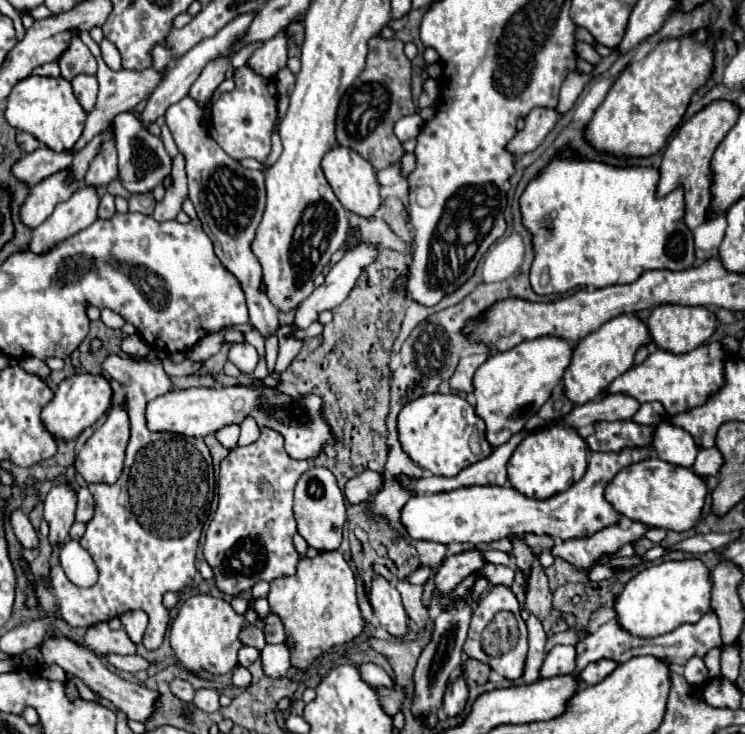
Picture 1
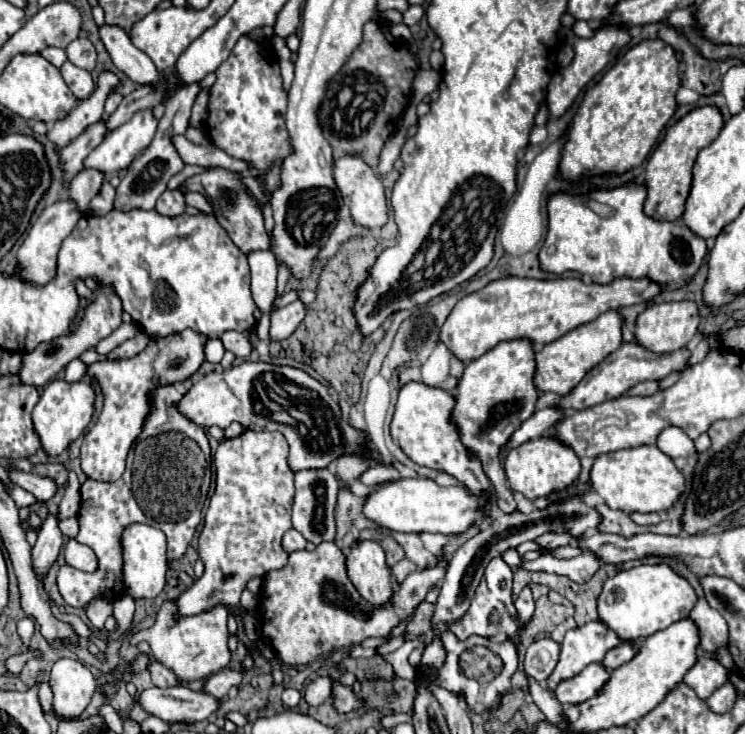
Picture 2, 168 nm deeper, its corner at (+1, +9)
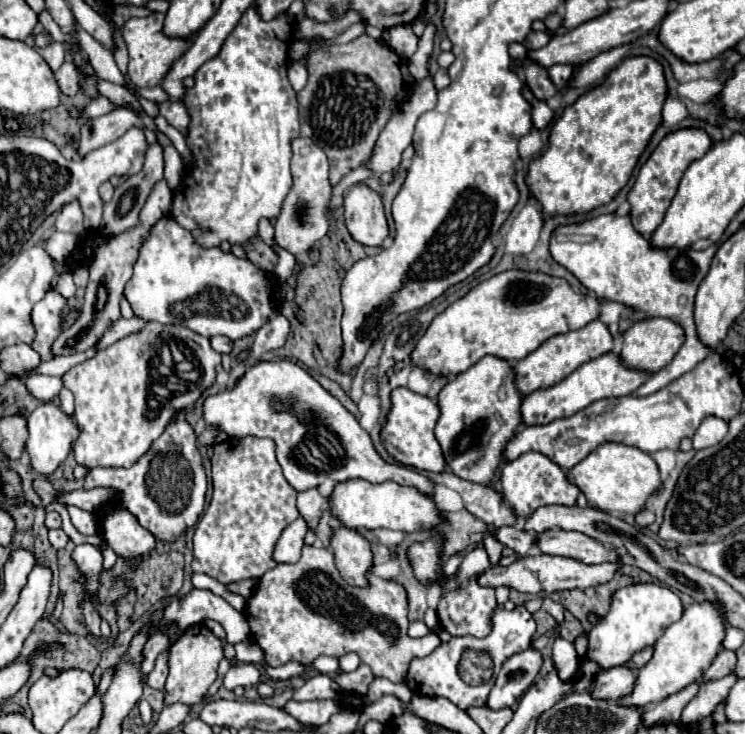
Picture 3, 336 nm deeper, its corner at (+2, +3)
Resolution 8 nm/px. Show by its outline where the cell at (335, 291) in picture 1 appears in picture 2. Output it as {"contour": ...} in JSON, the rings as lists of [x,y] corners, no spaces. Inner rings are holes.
{"contour":[[[295,300],[271,314],[271,340],[285,340],[295,332],[295,328],[303,322],[305,316],[305,304],[301,300]]]}

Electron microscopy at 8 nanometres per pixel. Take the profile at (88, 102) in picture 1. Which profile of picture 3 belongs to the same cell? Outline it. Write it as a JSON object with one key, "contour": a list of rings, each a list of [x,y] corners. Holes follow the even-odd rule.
{"contour":[[[64,62],[58,68],[58,72],[54,72],[54,78],[56,78],[56,82],[58,82],[58,86],[60,86],[60,90],[64,94],[68,94],[68,96],[78,94],[78,90],[80,90],[80,74],[78,74],[78,70],[76,70],[76,66],[72,62]]]}

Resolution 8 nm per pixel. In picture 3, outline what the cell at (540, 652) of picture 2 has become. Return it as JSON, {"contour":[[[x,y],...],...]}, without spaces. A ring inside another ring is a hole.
{"contour":[[[528,648],[526,652],[518,652],[510,656],[510,660],[502,664],[496,676],[496,682],[490,690],[490,696],[486,702],[488,708],[500,710],[516,704],[518,698],[534,682],[536,674],[540,672],[540,666],[542,666],[542,658],[540,658],[540,652],[534,648]]]}

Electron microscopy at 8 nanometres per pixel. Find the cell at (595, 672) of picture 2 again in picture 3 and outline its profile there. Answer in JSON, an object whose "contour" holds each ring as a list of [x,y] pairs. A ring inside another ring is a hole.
{"contour":[[[626,666],[604,670],[594,680],[596,688],[592,690],[592,694],[594,698],[602,698],[602,700],[620,700],[622,696],[630,694],[630,688],[634,688],[634,680],[636,680],[634,670]]]}

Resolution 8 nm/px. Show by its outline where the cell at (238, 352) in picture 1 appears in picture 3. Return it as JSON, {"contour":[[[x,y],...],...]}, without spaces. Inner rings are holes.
{"contour":[[[212,336],[210,344],[220,354],[230,354],[230,350],[232,350],[232,340],[226,338],[226,336]]]}

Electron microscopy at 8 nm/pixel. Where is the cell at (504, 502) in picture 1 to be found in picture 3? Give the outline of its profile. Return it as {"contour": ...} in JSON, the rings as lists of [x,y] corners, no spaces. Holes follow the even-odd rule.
{"contour":[[[356,478],[338,482],[330,494],[330,512],[348,528],[392,528],[402,532],[416,532],[422,528],[434,528],[442,514],[436,510],[434,500],[426,494],[420,494],[416,488],[400,486],[390,480],[382,484],[370,484],[368,480]]]}

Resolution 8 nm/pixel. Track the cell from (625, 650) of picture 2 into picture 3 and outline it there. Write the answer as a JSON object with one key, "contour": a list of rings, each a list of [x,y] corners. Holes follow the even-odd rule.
{"contour":[[[646,648],[646,650],[638,652],[638,654],[634,654],[634,656],[632,656],[632,660],[628,662],[628,668],[632,668],[632,670],[636,672],[638,668],[642,668],[642,666],[646,666],[646,664],[650,662],[652,654],[654,654],[654,648]]]}

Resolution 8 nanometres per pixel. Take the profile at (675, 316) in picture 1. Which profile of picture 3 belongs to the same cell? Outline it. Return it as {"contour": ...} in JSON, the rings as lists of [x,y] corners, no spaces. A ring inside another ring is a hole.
{"contour":[[[652,318],[652,320],[640,320],[634,322],[626,332],[624,332],[624,346],[620,350],[620,360],[632,370],[644,370],[644,372],[658,372],[678,352],[678,348],[684,342],[684,330],[680,324],[668,320],[668,318]]]}

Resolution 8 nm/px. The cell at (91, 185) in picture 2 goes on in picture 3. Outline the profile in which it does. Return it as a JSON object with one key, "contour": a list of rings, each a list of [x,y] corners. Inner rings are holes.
{"contour":[[[70,202],[68,206],[64,206],[60,210],[60,214],[56,216],[56,230],[60,232],[70,232],[70,234],[82,234],[84,232],[84,224],[82,224],[84,216],[82,216],[82,208],[78,202]]]}

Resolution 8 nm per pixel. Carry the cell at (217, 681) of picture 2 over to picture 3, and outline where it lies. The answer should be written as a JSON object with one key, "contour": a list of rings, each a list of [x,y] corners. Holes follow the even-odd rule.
{"contour":[[[236,664],[230,666],[226,678],[224,678],[224,686],[228,690],[234,690],[236,686],[254,686],[260,680],[260,668],[256,664]]]}

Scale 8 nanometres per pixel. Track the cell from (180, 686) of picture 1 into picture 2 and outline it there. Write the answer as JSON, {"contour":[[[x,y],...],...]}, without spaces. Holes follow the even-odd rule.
{"contour":[[[159,662],[151,664],[149,672],[151,672],[151,680],[153,680],[153,684],[155,684],[157,688],[169,688],[169,686],[177,686],[177,684],[179,684],[179,678],[177,678],[169,668],[165,668],[165,666],[159,664]]]}

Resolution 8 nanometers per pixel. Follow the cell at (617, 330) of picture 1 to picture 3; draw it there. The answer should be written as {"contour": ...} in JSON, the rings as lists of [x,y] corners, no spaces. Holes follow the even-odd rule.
{"contour":[[[592,320],[590,324],[586,324],[580,330],[570,330],[566,334],[552,336],[550,340],[540,344],[532,354],[528,354],[524,360],[516,362],[514,364],[514,384],[522,396],[532,394],[534,390],[558,384],[570,372],[574,372],[580,364],[584,364],[592,358],[598,358],[610,350],[612,350],[612,336],[610,336],[606,324],[602,324],[600,320]]]}

